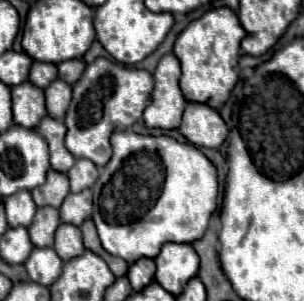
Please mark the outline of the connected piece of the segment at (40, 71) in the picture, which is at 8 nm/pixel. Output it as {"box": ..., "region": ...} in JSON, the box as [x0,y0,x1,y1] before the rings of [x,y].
{"box":[29,61,57,89],"region":[[[33,61],[31,65],[31,75],[29,75],[29,81],[35,83],[37,87],[45,89],[53,79],[57,77],[57,67],[53,63],[39,63],[39,61]]]}

